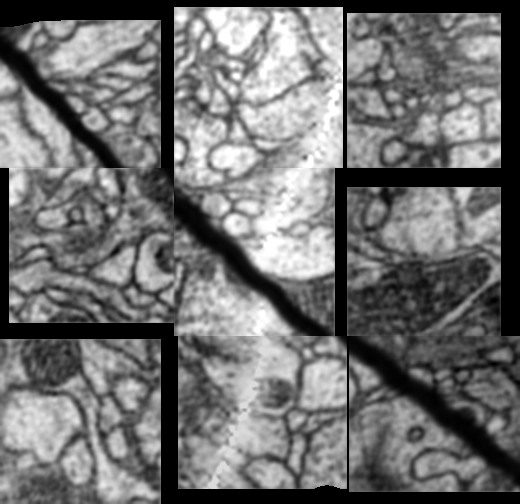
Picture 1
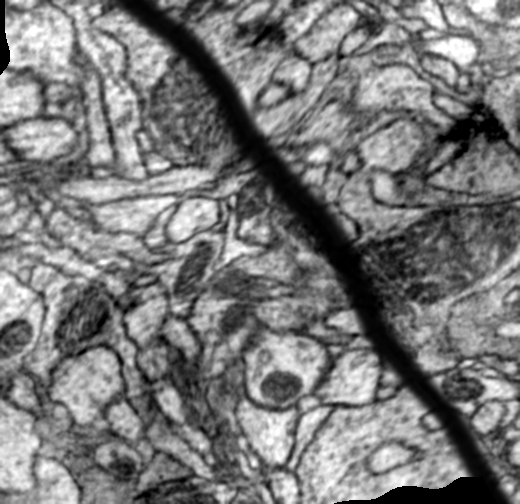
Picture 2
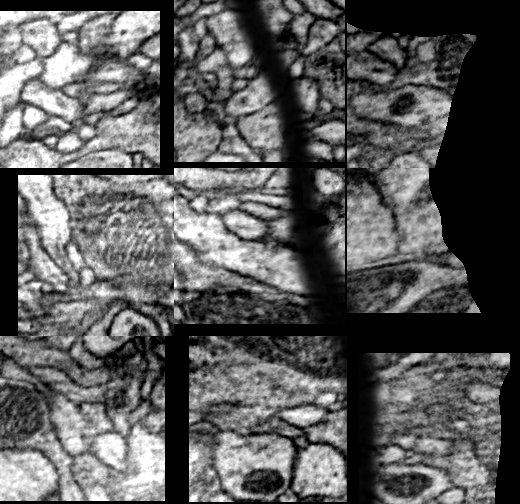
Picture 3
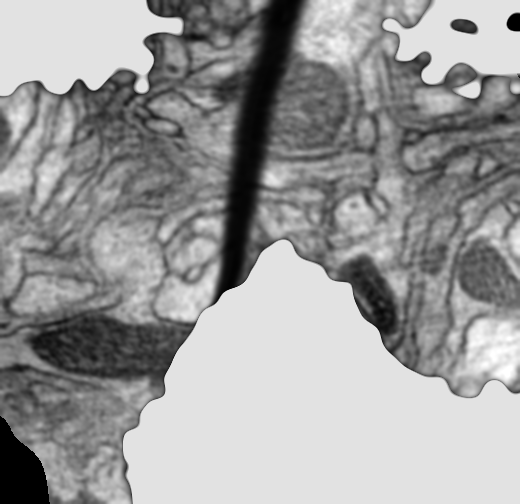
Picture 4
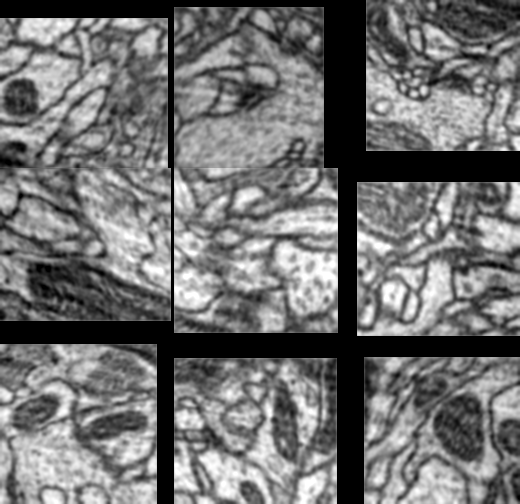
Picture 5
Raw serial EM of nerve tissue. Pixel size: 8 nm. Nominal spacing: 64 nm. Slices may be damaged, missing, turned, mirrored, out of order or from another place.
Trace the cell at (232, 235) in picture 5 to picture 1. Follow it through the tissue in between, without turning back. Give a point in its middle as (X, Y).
(323, 253)

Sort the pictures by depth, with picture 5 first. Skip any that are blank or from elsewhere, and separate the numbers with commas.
5, 4, 2, 3, 1

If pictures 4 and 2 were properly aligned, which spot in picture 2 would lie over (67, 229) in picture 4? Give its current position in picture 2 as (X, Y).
(456, 111)

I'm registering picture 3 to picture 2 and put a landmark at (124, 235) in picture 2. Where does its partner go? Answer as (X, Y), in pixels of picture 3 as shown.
(51, 339)

